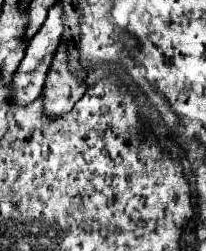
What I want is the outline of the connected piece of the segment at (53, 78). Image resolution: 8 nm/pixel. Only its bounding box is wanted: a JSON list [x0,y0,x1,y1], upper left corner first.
[43,43,87,117]

